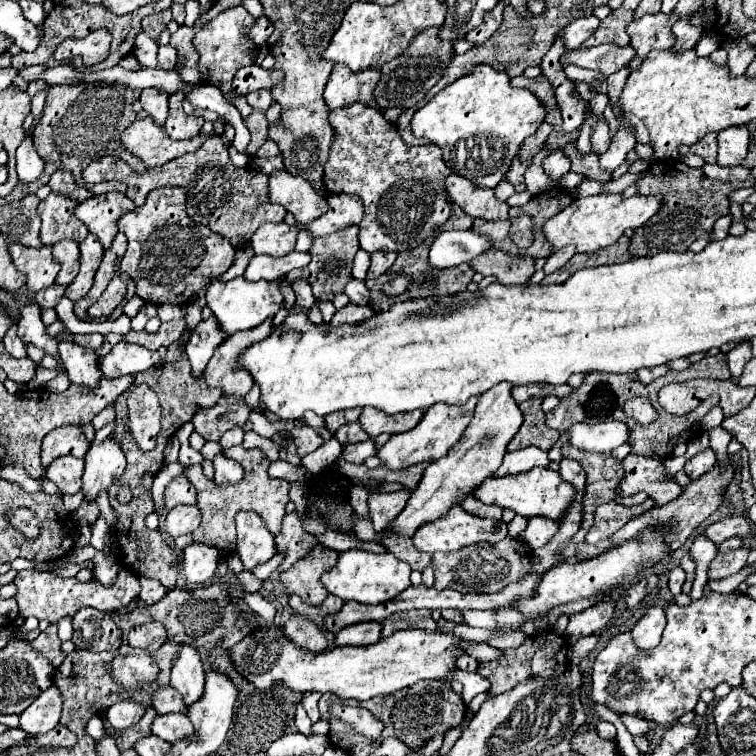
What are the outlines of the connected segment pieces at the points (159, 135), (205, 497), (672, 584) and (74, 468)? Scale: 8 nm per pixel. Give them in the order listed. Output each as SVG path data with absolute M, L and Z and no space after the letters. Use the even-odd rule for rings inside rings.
M150 117L146 119L136 119L126 131L122 131L122 147L132 153L134 157L142 159L146 169L164 165L184 153L190 153L202 145L202 139L210 135L196 135L192 139L184 141L172 141L166 137L164 127L158 129Z
M238 447L236 449L236 461L240 461L240 465L244 467L244 479L238 485L228 485L228 487L222 487L222 489L218 489L214 485L214 481L204 477L202 465L190 465L190 467L184 469L186 479L198 491L198 509L202 513L202 523L200 523L200 529L194 533L194 541L218 549L218 553L222 557L234 553L234 549L236 549L234 517L236 517L238 511L254 511L254 513L258 513L264 519L264 523L268 525L268 531L272 535L278 535L280 527L282 527L284 505L288 503L290 483L284 481L284 479L272 479L268 475L266 469L268 469L270 461L266 459L266 455L260 449Z
M678 565L678 567L674 567L672 571L670 571L670 581L668 581L668 587L670 587L670 591L672 591L672 595L678 595L678 593L682 593L682 585L684 585L684 581L686 581L686 573L684 573L684 569Z
M60 457L46 469L46 477L54 481L64 495L74 495L80 491L82 473L84 473L84 459L74 457Z

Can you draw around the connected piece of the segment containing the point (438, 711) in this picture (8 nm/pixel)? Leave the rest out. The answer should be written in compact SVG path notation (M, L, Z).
M418 681L418 685L402 689L402 693L388 697L374 697L366 701L366 705L376 717L384 721L382 737L398 737L410 749L422 747L422 743L434 737L436 733L446 733L446 729L458 725L466 713L462 697L452 691L448 681Z

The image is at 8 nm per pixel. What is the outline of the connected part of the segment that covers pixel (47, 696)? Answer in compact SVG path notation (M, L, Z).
M52 685L40 697L36 697L36 701L20 715L20 727L30 735L48 733L60 721L60 705L62 697Z

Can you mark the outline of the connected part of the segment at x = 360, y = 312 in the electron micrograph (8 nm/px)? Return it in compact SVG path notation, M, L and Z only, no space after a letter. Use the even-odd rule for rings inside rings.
M348 303L346 307L342 307L340 311L334 313L332 321L334 325L340 325L340 323L358 323L358 321L364 321L368 317L372 317L374 311L368 307L368 305L354 305L354 303Z

